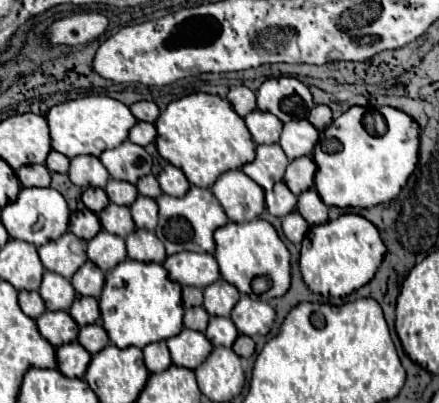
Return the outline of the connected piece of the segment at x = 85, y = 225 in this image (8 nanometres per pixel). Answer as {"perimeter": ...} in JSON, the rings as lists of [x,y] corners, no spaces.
{"perimeter":[[[81,209],[81,211],[71,213],[69,231],[75,233],[79,239],[89,241],[91,237],[95,237],[101,231],[101,223],[99,223],[95,213],[91,213],[89,209]]]}

